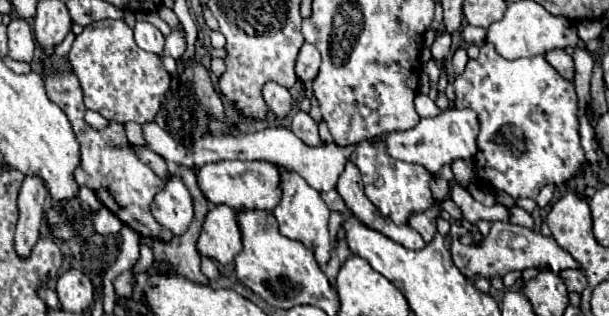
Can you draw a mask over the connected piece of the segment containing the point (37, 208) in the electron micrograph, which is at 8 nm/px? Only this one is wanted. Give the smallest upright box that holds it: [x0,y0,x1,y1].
[16,176,46,256]

